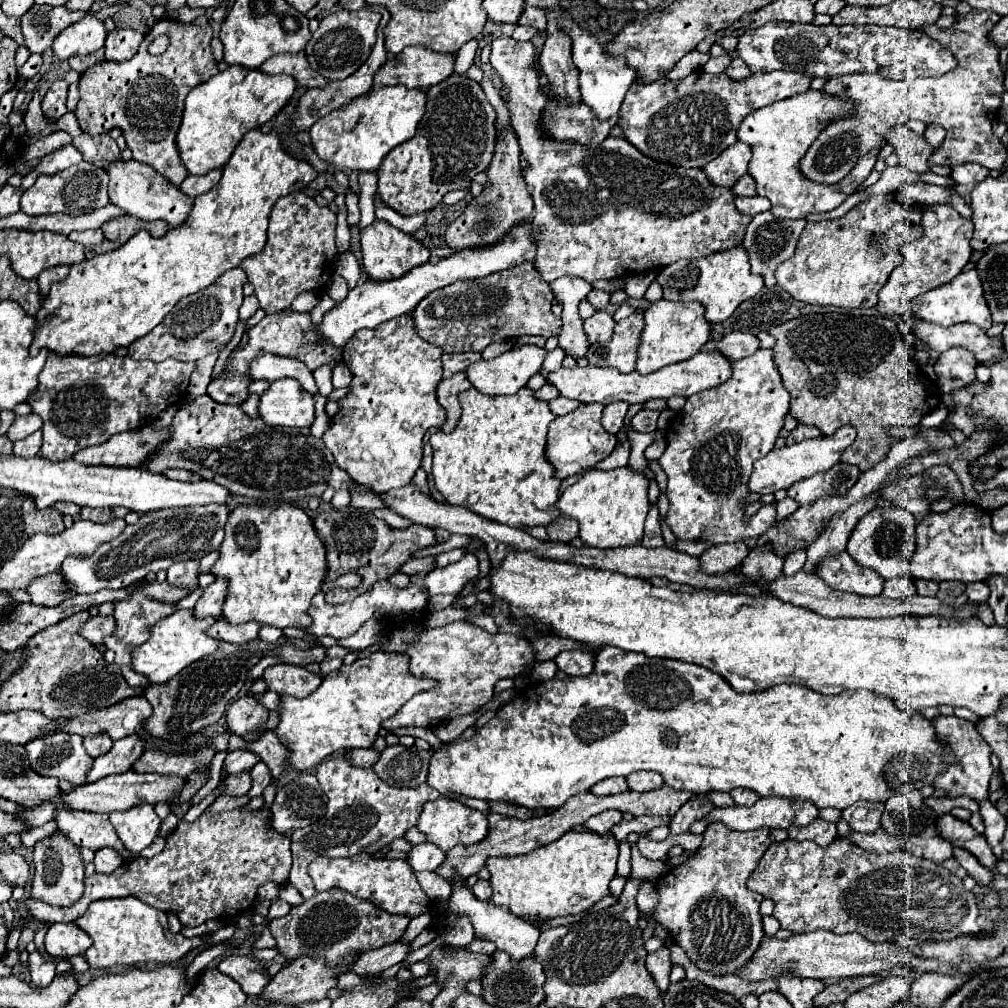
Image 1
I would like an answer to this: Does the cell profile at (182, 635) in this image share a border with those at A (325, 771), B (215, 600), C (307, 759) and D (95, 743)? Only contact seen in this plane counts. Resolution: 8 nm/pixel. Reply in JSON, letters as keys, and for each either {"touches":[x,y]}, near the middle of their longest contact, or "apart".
{"A":"apart","B":{"touches":[203,617]},"C":"apart","D":"apart"}

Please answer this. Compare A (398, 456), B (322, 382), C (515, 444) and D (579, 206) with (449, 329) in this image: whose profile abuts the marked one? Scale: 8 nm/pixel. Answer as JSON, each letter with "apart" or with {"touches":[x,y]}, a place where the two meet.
{"A":{"touches":[423,337]},"B":"apart","C":"apart","D":{"touches":[539,274]}}

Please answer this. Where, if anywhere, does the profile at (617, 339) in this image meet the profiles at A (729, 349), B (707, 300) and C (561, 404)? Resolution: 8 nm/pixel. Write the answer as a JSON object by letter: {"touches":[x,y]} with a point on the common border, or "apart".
{"A":"apart","B":"apart","C":"apart"}

